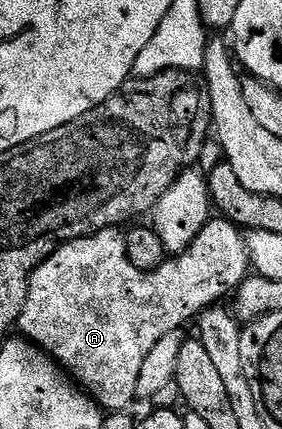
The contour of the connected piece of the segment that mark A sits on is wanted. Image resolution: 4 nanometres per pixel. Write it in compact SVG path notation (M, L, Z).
M212 218L184 252L166 259L151 272L141 272L128 262L126 238L118 228L105 228L91 236L81 236L59 244L36 271L30 273L30 285L22 313L18 316L17 331L32 344L55 360L59 368L72 377L75 384L107 413L126 412L133 400L139 399L136 382L140 366L152 346L164 334L179 331L207 308L231 295L232 290L246 279L251 271L250 255L246 249L243 229L231 220Z

